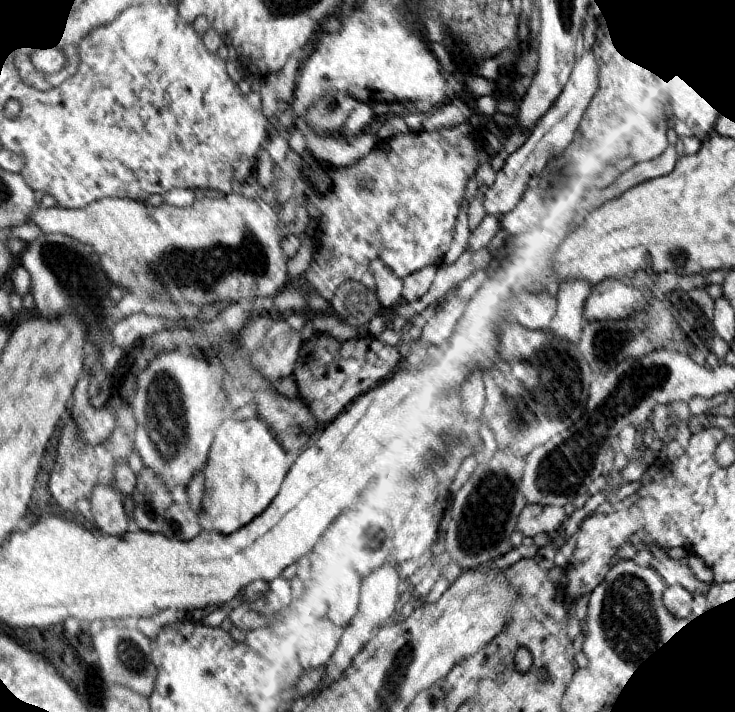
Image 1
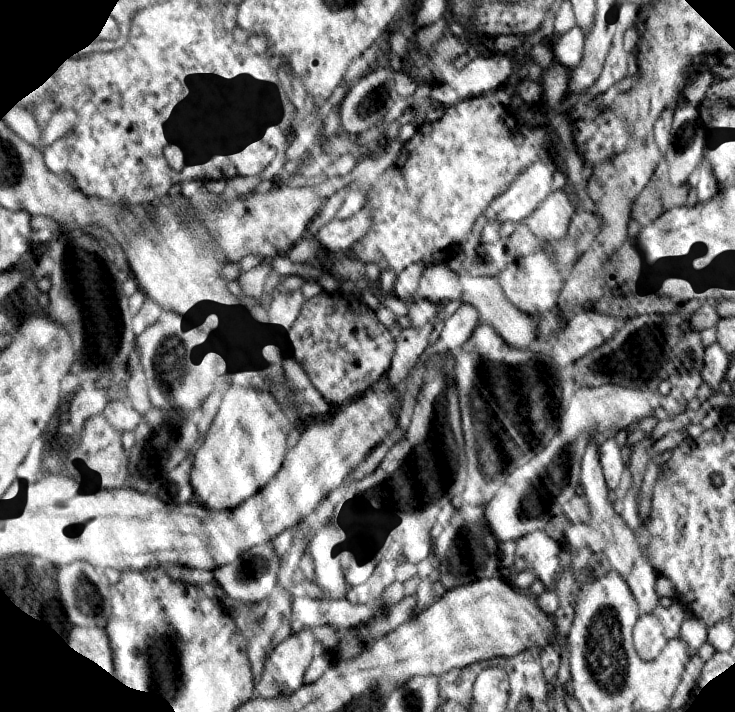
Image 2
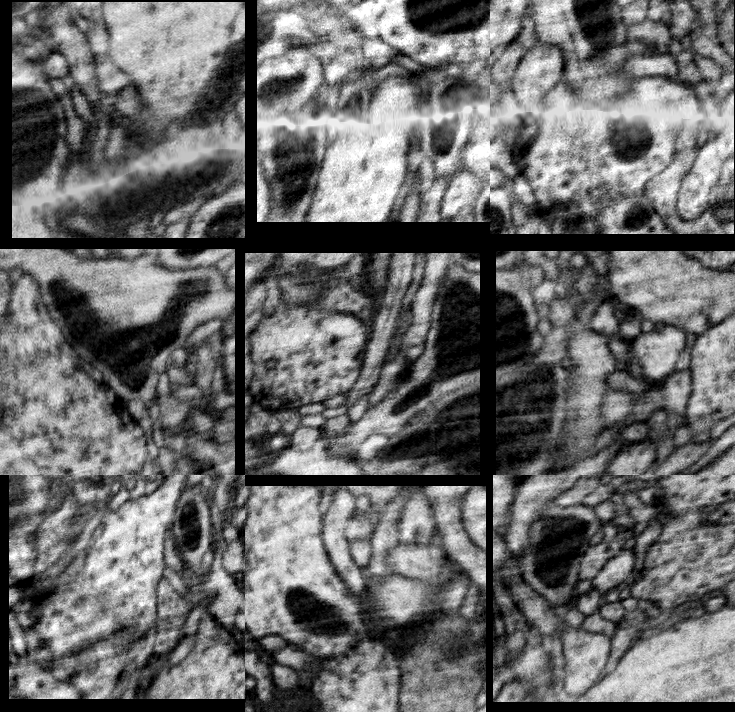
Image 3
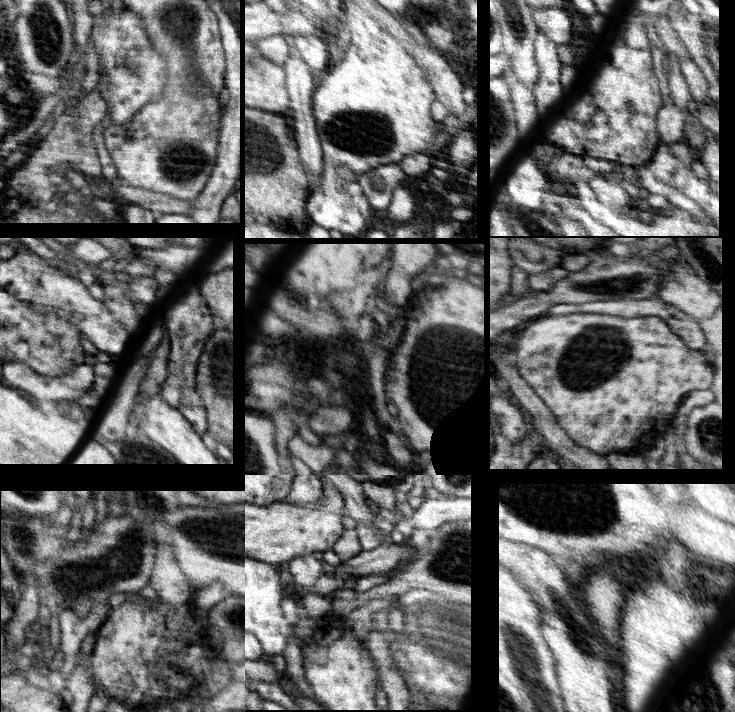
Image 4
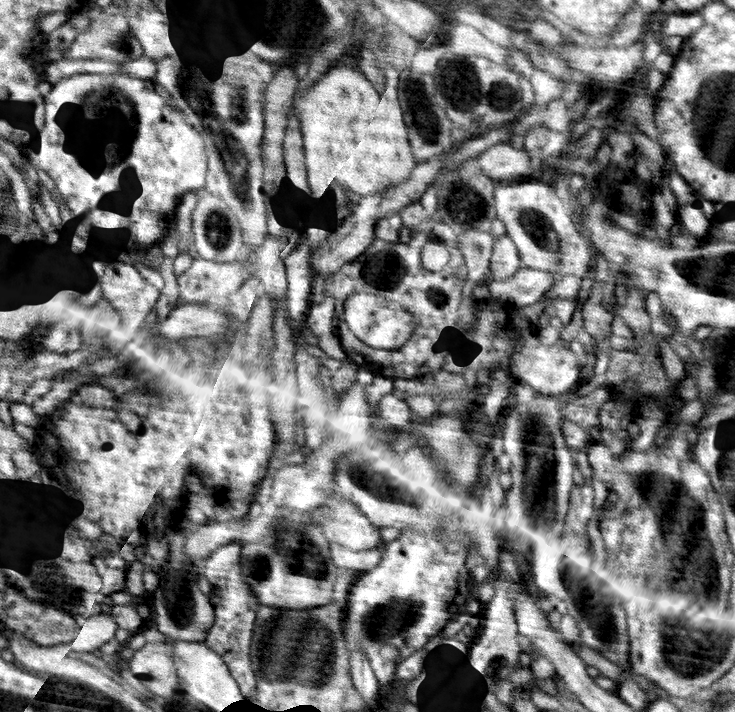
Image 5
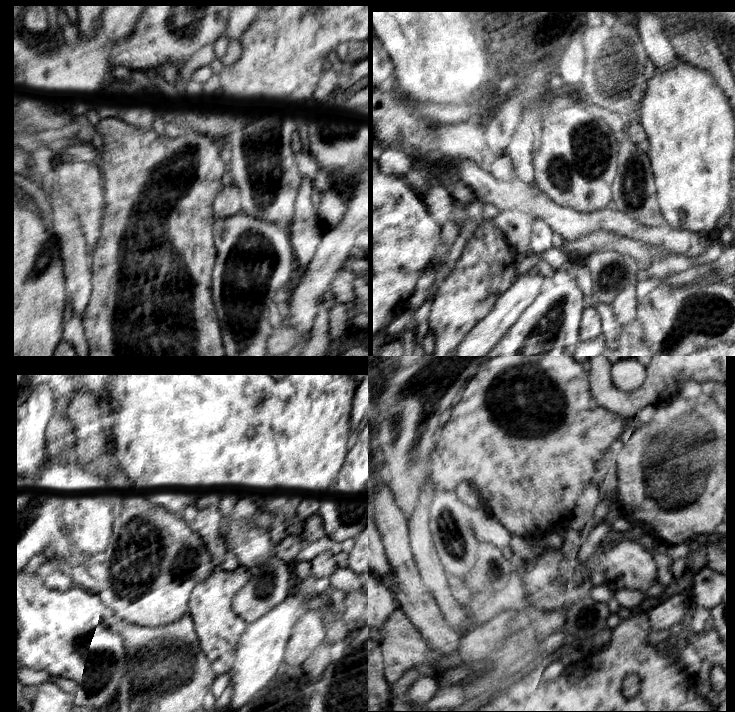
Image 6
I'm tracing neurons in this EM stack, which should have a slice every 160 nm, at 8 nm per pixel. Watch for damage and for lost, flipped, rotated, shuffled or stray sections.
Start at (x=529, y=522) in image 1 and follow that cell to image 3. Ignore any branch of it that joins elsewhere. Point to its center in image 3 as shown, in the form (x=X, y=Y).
(x=656, y=353)

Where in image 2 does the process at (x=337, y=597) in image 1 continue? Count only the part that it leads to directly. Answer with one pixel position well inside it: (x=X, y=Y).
(x=325, y=547)

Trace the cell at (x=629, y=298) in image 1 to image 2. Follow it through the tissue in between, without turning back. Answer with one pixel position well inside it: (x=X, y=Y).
(x=588, y=330)

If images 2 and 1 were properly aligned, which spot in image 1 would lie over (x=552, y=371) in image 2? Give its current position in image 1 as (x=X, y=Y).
(x=568, y=346)

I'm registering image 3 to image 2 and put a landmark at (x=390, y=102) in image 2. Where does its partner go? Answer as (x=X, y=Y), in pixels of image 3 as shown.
(x=203, y=541)

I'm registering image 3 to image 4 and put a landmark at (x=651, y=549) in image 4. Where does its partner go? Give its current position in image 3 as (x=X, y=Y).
(x=389, y=36)

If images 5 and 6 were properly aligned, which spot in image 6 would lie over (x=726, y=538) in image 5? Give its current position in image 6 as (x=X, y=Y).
(x=107, y=250)

